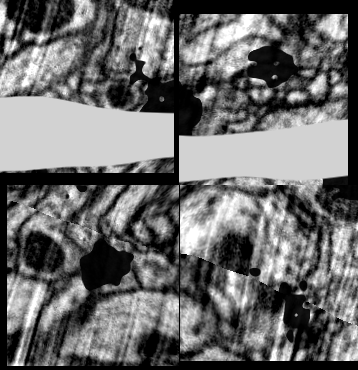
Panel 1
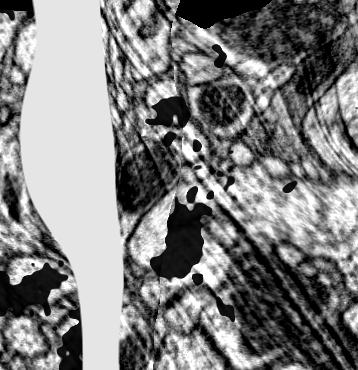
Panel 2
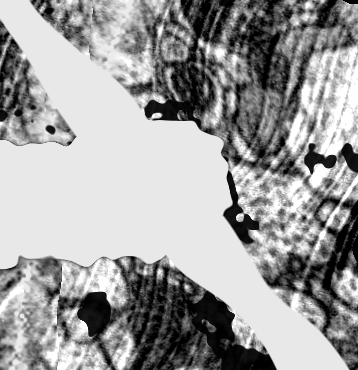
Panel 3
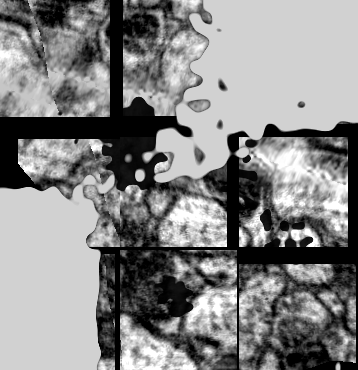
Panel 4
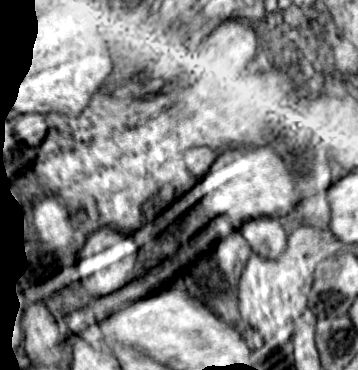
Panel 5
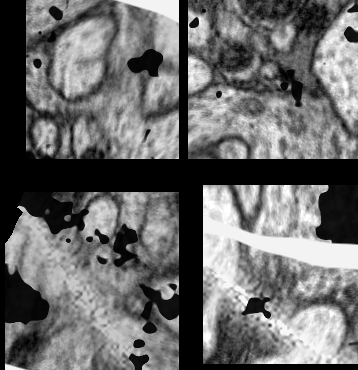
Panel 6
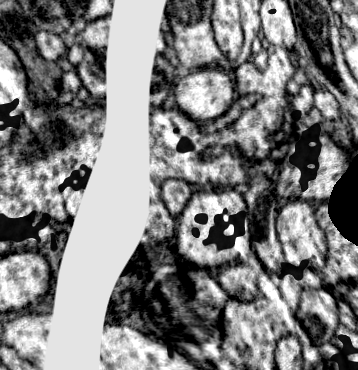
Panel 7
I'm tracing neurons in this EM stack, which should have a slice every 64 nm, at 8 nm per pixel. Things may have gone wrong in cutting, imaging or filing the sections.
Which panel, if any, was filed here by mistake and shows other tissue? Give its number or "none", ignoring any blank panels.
1

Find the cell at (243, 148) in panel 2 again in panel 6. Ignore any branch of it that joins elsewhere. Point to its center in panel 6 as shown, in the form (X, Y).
(269, 69)

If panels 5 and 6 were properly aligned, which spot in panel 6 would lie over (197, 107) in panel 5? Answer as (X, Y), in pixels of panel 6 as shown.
(231, 105)

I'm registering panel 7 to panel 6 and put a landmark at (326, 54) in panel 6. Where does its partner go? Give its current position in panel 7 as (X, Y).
(10, 65)

